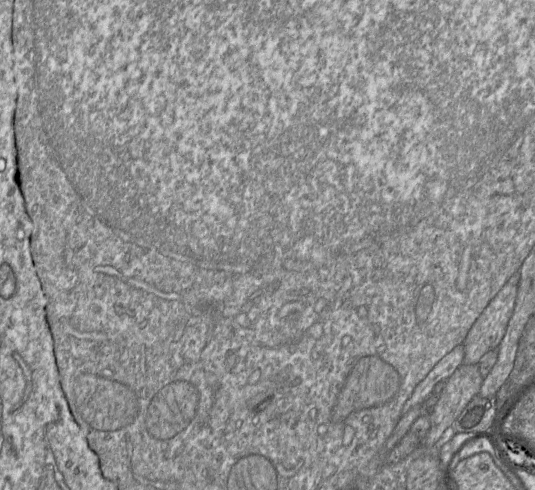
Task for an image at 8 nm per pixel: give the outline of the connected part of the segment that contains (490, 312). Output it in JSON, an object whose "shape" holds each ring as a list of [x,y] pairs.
{"shape":[[[518,275],[512,276],[469,329],[464,341],[463,364],[477,364],[480,358],[501,342],[513,313]]]}

